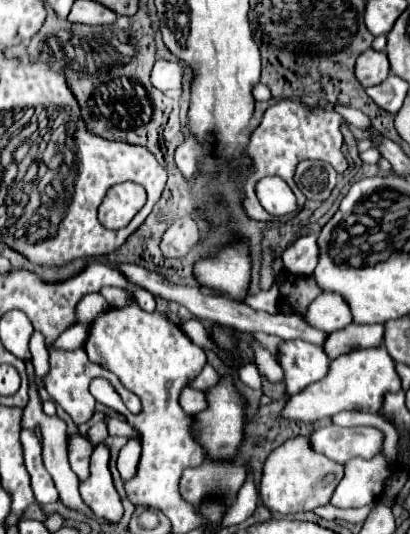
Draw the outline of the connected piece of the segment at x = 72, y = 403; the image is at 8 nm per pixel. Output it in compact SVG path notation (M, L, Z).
M49 348L49 374L47 374L47 378L43 380L43 384L45 384L47 392L49 392L49 396L51 396L57 404L61 404L61 408L73 418L73 422L75 422L77 426L81 426L83 422L87 422L95 413L96 400L91 396L89 391L89 385L93 376L103 376L103 378L107 378L107 380L115 386L115 390L119 390L119 396L123 398L123 404L125 404L131 412L137 414L137 412L141 410L139 398L137 398L133 392L125 390L125 386L119 382L119 378L117 378L115 374L111 374L109 370L105 370L105 368L97 366L97 364L91 364L89 358L87 358L87 354L85 354L83 350L73 350L73 352L63 352L63 350L61 350L61 352L55 352L55 350Z

